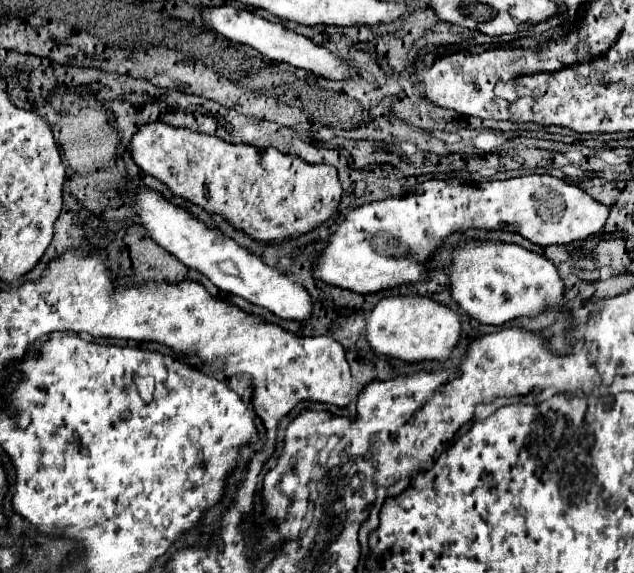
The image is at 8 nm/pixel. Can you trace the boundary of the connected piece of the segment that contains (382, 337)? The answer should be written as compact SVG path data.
M386 297L368 313L366 337L374 351L404 363L444 361L462 337L462 319L428 297Z

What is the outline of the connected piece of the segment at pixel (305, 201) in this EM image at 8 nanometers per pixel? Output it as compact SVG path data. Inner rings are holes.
M166 123L140 127L132 137L132 159L144 173L168 185L174 195L202 207L206 213L222 215L234 229L248 233L260 243L284 243L290 237L300 237L320 227L336 213L342 197L338 173L332 165L310 165L304 159L280 153L274 147L260 151L252 145L232 145L224 139L182 127L170 127Z

